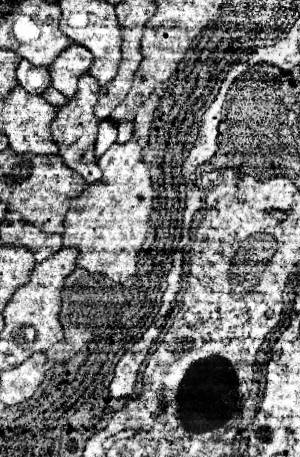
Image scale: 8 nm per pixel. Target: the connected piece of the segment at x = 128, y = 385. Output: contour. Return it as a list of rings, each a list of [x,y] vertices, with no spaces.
[[[158,330],[156,332],[148,332],[144,334],[144,338],[140,342],[136,342],[118,362],[116,372],[114,372],[114,380],[110,384],[110,396],[112,398],[126,398],[132,396],[134,388],[136,388],[136,380],[138,380],[138,370],[140,364],[144,362],[152,342],[158,338]]]

